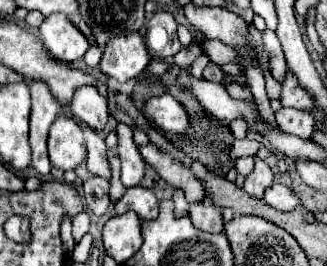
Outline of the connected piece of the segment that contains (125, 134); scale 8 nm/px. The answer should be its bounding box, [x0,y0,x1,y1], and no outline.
[113,122,145,188]

